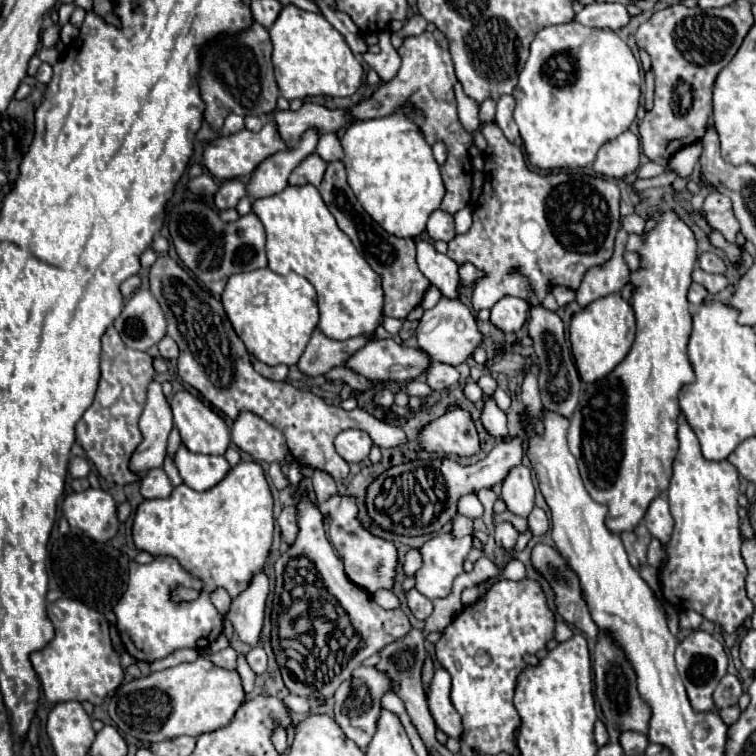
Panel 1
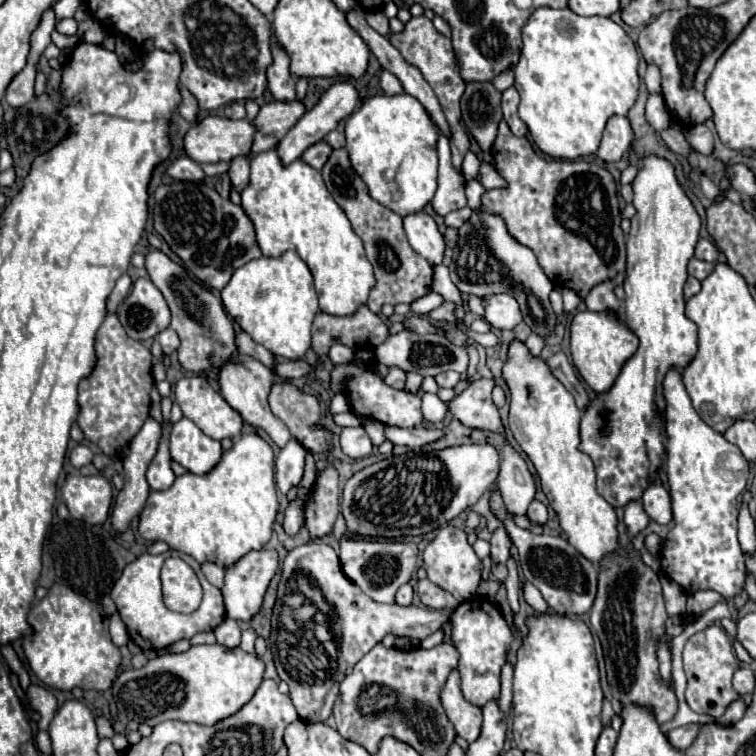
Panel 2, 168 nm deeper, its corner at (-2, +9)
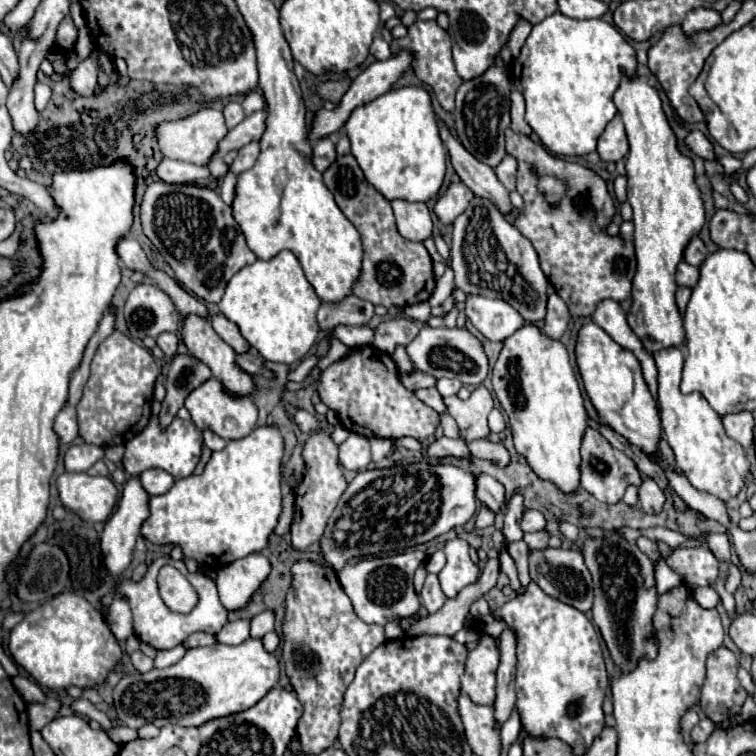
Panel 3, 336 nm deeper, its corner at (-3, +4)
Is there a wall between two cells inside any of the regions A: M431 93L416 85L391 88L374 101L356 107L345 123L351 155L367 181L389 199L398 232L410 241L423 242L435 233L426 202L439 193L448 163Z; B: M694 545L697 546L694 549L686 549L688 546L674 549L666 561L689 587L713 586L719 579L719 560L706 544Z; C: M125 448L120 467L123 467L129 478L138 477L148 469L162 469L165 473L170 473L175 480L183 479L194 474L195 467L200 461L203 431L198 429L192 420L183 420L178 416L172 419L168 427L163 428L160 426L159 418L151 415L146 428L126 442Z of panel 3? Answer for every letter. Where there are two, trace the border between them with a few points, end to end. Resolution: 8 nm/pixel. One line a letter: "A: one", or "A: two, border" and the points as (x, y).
A: two, border (389, 200), (402, 197), (406, 200), (425, 202)
B: one
C: one

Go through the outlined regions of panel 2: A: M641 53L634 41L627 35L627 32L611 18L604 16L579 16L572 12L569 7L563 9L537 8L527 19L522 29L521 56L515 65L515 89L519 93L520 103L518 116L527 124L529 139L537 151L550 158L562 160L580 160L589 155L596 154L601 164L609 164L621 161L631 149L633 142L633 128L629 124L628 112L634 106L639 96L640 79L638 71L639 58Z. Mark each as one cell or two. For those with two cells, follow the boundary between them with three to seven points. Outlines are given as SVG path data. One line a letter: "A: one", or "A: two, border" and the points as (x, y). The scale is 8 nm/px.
A: two, border (625, 117), (615, 114), (606, 122), (596, 153)

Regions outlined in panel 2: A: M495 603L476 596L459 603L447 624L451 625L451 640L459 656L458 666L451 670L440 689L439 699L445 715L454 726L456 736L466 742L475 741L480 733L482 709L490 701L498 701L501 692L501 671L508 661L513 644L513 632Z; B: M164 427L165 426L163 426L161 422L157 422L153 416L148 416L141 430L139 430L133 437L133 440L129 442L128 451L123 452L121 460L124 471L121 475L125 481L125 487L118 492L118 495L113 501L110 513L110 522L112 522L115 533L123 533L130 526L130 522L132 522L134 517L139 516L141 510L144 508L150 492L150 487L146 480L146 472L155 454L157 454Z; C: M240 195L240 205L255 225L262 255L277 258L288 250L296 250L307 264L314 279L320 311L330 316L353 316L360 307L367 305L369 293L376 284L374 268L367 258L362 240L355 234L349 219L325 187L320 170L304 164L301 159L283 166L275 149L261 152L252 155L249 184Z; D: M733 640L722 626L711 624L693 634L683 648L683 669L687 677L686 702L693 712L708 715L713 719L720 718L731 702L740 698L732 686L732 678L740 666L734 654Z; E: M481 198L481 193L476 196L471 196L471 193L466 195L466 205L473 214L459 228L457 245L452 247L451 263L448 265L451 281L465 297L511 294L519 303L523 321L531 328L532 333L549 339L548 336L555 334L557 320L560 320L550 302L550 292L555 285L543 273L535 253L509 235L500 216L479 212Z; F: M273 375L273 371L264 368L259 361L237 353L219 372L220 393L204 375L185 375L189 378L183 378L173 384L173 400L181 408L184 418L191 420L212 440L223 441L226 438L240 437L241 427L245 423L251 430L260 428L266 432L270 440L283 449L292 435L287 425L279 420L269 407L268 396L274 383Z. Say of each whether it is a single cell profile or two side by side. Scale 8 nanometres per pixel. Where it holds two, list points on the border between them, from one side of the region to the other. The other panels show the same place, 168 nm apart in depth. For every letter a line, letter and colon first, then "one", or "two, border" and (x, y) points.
A: two, border (457, 668), (460, 692), (464, 699), (481, 709)
B: one
C: one
D: one
E: one
F: two, border (219, 393), (232, 407), (244, 422)

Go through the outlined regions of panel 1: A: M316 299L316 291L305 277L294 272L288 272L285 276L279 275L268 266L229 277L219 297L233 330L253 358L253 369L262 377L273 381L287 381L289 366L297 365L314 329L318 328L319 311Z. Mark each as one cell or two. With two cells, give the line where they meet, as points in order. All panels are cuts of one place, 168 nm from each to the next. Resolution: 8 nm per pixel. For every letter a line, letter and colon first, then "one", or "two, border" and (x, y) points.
A: two, border (253, 359), (258, 359), (269, 365), (282, 363), (288, 366)

